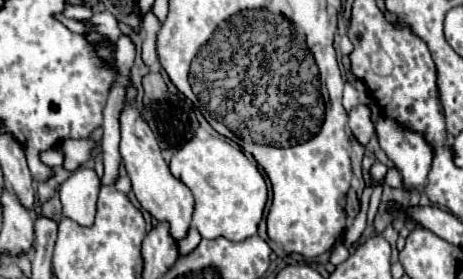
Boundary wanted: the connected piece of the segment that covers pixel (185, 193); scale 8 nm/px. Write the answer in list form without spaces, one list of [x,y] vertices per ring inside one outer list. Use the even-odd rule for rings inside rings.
[[[130,86],[128,94],[126,94],[128,100],[126,100],[126,106],[120,116],[120,132],[122,132],[120,154],[124,160],[124,168],[132,180],[132,190],[134,190],[138,202],[142,204],[142,208],[158,222],[168,222],[170,236],[174,236],[174,240],[180,242],[182,238],[188,236],[188,228],[190,228],[192,212],[194,212],[194,196],[192,196],[190,188],[186,188],[186,184],[182,184],[178,178],[174,178],[170,174],[168,164],[162,158],[160,146],[158,146],[152,130],[140,118],[140,114],[130,106],[134,96],[136,96],[136,90]]]

